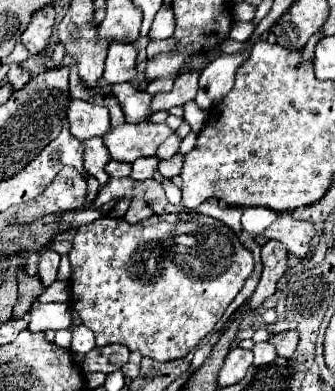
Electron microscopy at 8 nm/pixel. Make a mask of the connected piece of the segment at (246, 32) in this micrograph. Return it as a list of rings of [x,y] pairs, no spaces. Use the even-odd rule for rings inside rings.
[[[235,22],[233,28],[231,28],[231,32],[229,32],[229,38],[239,40],[239,42],[245,42],[245,40],[251,38],[253,30],[255,30],[255,24],[253,22]]]

